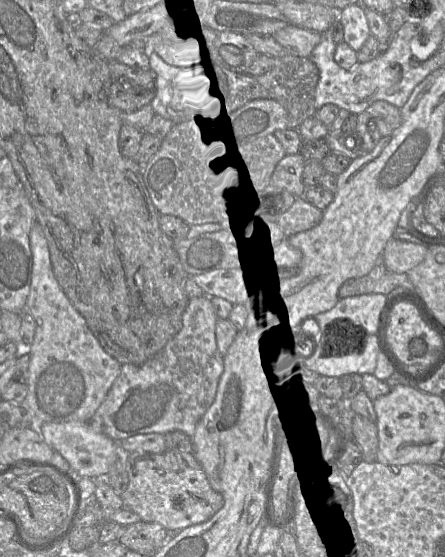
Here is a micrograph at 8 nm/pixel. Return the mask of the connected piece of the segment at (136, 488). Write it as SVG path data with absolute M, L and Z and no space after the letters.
M133 451L125 454L125 468L128 486L120 496L123 508L139 515L141 521L158 523L167 531L180 531L209 520L223 506L223 497L211 487L193 452Z

